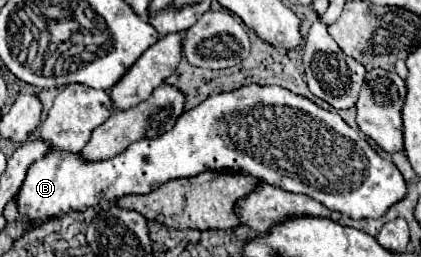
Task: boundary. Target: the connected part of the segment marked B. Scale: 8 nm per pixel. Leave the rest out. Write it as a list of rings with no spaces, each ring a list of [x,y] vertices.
[[[243,85],[239,89],[207,97],[197,107],[185,111],[177,125],[155,137],[131,143],[123,153],[107,161],[81,161],[75,153],[47,153],[35,161],[17,193],[17,211],[29,219],[51,219],[71,211],[87,211],[105,201],[117,201],[125,195],[141,195],[157,189],[171,179],[193,177],[203,171],[241,171],[263,183],[275,185],[291,193],[303,193],[325,205],[329,211],[339,211],[351,219],[383,217],[389,205],[405,197],[405,179],[399,169],[381,157],[367,143],[361,131],[351,129],[335,111],[315,105],[279,85]]]

